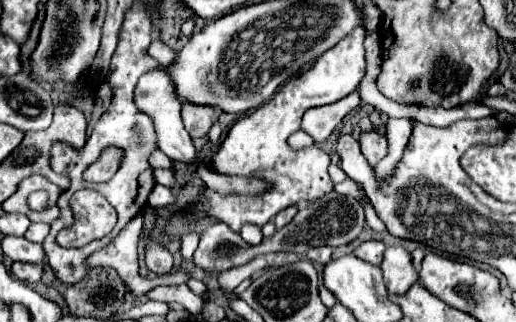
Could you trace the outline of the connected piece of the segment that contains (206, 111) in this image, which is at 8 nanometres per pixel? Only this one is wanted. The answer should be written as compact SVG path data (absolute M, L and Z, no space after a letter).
M183 104L183 126L191 134L191 138L207 136L209 128L217 118L219 118L219 112L211 106Z

